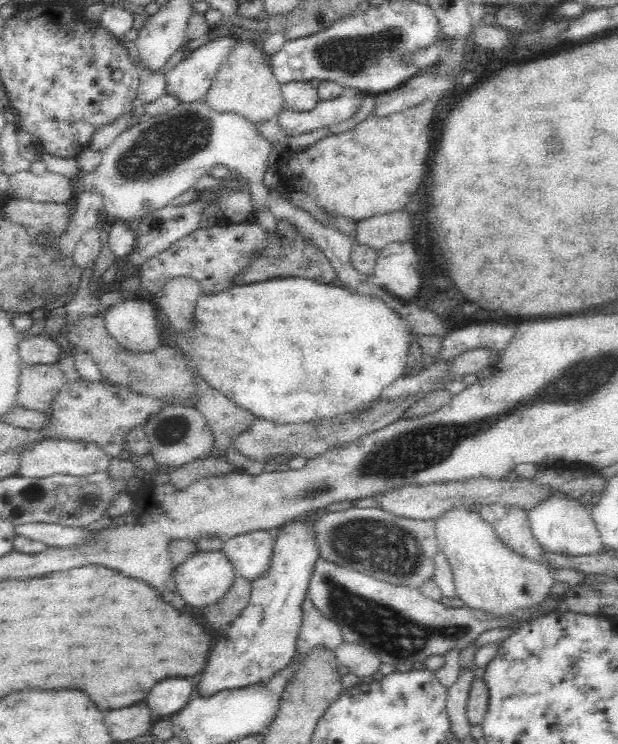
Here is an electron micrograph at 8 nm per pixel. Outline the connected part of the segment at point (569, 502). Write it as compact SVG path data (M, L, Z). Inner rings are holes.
M558 492L532 510L528 510L530 527L542 547L552 553L561 553L567 556L582 556L594 554L602 548L600 533L592 518L591 511L574 499Z

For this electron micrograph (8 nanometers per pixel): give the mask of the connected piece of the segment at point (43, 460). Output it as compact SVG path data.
M44 440L40 444L34 444L32 448L24 452L17 474L25 477L44 478L53 474L65 474L72 476L88 476L96 472L105 472L110 464L108 456L97 444L86 441L71 440Z

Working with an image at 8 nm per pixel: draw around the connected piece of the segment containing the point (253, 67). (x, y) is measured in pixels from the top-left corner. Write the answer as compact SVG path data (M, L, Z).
M237 39L227 50L203 101L216 112L236 113L252 124L274 119L284 108L281 86L274 75L270 56L256 41Z

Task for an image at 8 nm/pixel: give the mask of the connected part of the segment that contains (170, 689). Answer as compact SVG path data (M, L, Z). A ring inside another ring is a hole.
M170 678L164 682L158 682L150 696L147 707L151 714L158 716L170 716L180 712L195 693L195 680L186 678Z

